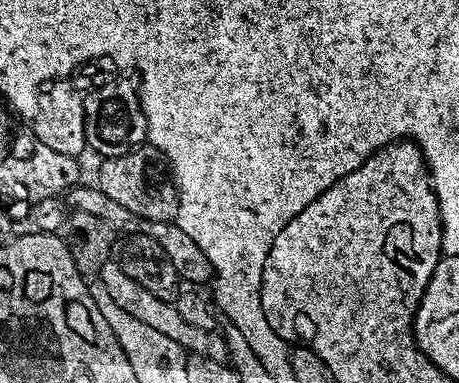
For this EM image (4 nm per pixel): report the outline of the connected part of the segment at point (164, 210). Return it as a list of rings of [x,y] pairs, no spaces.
[[[143,143],[128,151],[128,155],[108,157],[101,164],[96,185],[108,199],[120,203],[120,207],[132,211],[132,215],[140,215],[140,219],[173,222],[177,218],[178,188],[166,158],[155,145]]]

